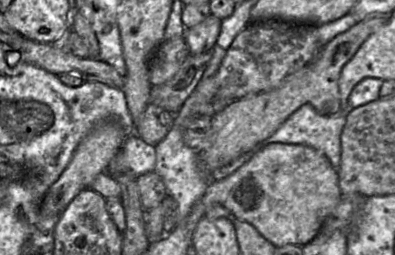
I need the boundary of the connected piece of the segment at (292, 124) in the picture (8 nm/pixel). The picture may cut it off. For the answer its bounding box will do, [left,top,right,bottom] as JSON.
[263,104,345,170]

